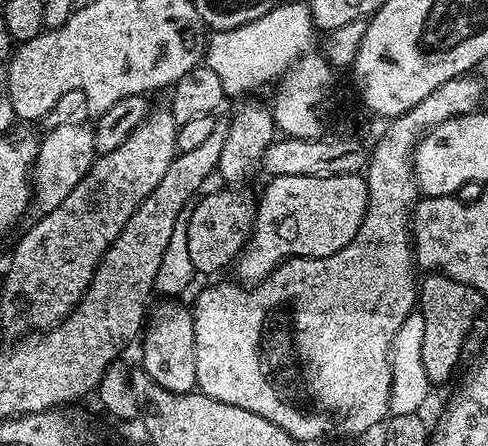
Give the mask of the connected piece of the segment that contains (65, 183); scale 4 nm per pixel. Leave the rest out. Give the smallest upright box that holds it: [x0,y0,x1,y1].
[31,124,99,216]

